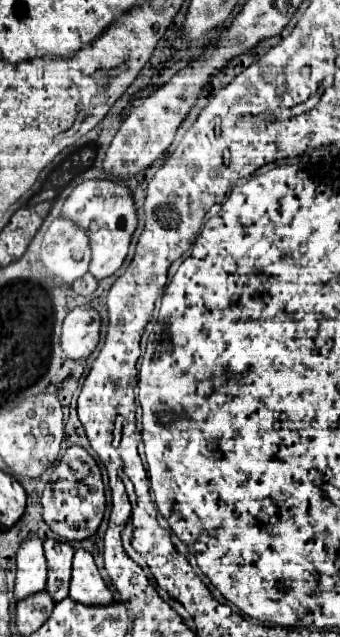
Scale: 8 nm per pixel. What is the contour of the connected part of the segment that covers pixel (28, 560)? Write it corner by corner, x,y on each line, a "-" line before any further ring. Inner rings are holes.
28,536
16,554
16,598
26,598
28,594
36,594
46,586
46,558
42,550
42,540
36,536

